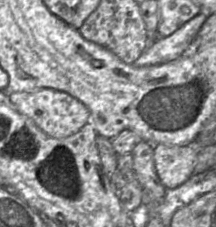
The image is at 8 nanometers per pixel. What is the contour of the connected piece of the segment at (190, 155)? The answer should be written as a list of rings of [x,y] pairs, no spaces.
[[[154,145],[156,173],[166,189],[175,189],[190,179],[199,149],[195,146]]]

